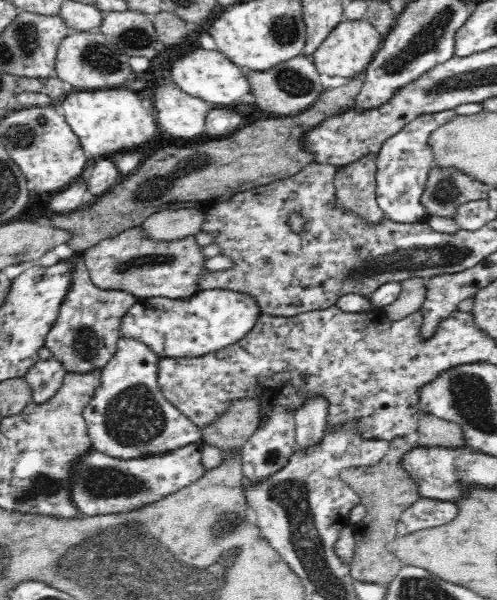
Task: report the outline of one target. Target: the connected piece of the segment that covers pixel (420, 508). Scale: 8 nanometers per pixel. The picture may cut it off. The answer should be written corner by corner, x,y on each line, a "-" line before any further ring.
420,497
409,506
396,524
400,535
407,535
417,530
435,527
456,518
458,507
450,501

